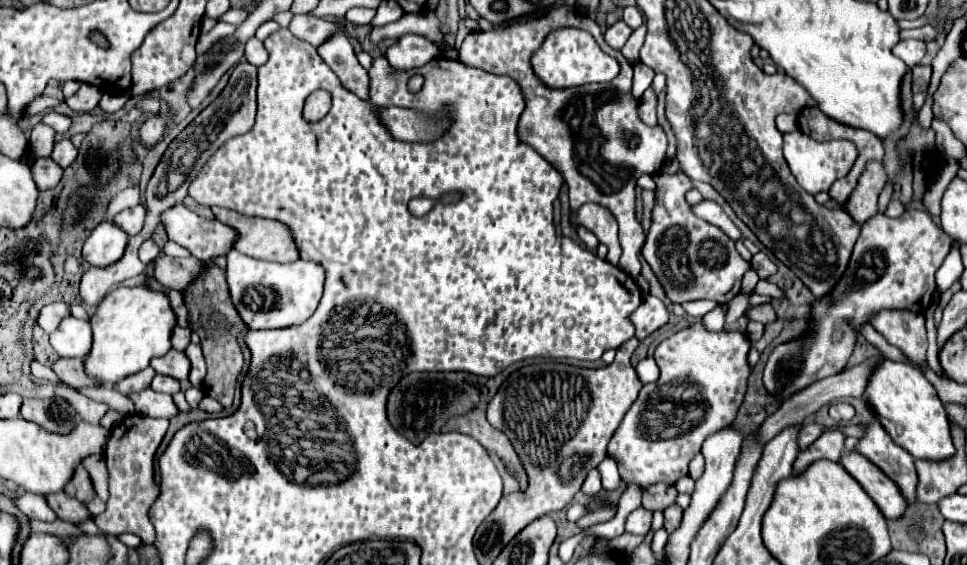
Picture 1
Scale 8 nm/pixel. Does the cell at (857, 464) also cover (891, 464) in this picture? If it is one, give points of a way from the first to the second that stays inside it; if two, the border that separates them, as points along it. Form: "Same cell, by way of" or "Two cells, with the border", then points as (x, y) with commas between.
Two cells, with the border (854, 450), (867, 457), (871, 463), (882, 469), (885, 475), (888, 475), (895, 481), (909, 505)

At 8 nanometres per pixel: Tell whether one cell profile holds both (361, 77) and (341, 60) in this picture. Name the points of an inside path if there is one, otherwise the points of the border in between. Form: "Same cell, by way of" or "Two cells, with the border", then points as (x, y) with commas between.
Same cell, by way of (350, 66)

